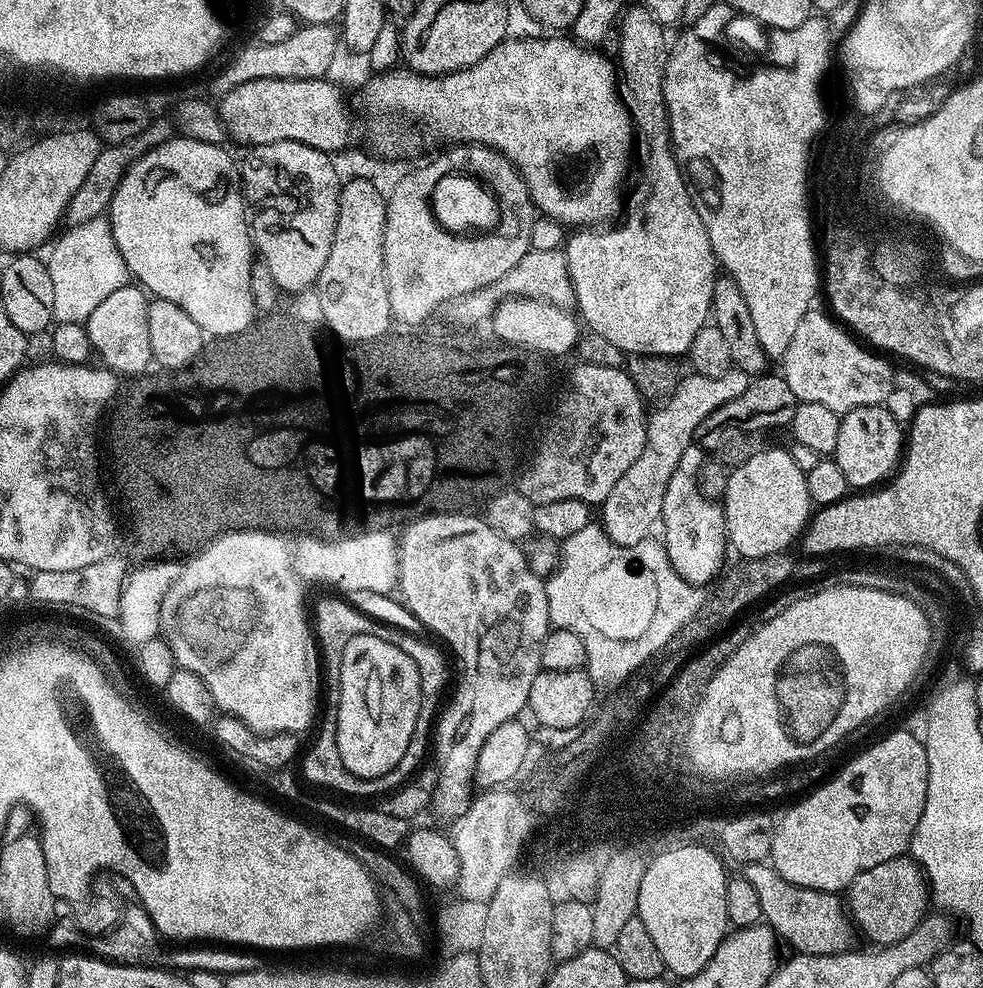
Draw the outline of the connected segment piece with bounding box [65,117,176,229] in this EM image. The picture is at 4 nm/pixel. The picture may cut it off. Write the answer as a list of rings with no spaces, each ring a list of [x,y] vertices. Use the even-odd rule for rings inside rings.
[[[168,117],[155,119],[148,124],[142,134],[138,134],[134,139],[127,140],[124,143],[105,145],[94,163],[90,166],[90,171],[86,174],[85,181],[78,186],[77,193],[74,194],[67,204],[65,212],[66,224],[69,229],[77,228],[83,224],[89,224],[94,218],[104,216],[107,213],[109,203],[113,200],[114,190],[120,185],[122,177],[126,170],[137,161],[138,158],[146,155],[150,150],[156,149],[162,143],[170,141],[175,135],[175,125]]]

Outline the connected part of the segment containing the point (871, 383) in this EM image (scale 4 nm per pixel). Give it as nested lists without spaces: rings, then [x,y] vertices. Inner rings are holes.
[[[808,311],[802,322],[798,322],[798,330],[794,330],[788,352],[782,358],[782,375],[788,381],[790,390],[794,390],[797,401],[822,402],[822,406],[837,414],[858,406],[883,405],[888,392],[894,387],[892,368],[883,360],[885,357],[849,335],[827,311],[816,311]]]

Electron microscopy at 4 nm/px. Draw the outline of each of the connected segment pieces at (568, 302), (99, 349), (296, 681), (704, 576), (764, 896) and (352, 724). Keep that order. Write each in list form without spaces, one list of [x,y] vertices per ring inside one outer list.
[[[558,248],[529,250],[526,254],[522,254],[522,258],[507,274],[502,274],[502,278],[498,278],[498,282],[474,290],[456,300],[448,301],[442,309],[442,316],[444,315],[444,320],[448,324],[472,324],[475,320],[487,321],[496,311],[497,304],[510,296],[538,298],[559,308],[571,309],[575,305],[576,299],[563,251]]]
[[[125,286],[114,290],[114,294],[109,294],[88,319],[86,327],[93,353],[104,359],[101,360],[103,367],[111,368],[121,377],[139,377],[141,374],[147,373],[148,364],[153,363],[148,326],[149,303],[150,300],[145,289],[139,286]]]
[[[228,536],[228,540],[220,540],[220,543],[212,541],[211,544],[200,549],[187,561],[188,565],[181,567],[171,586],[162,598],[160,610],[159,635],[163,638],[177,665],[202,678],[206,690],[210,690],[213,705],[221,713],[236,716],[250,730],[263,732],[265,736],[275,736],[277,732],[289,734],[301,734],[312,724],[312,715],[318,712],[318,688],[312,685],[312,663],[318,660],[318,644],[314,639],[313,629],[310,627],[310,616],[304,613],[304,594],[306,587],[297,583],[294,570],[287,567],[288,553],[280,540],[272,540],[272,536]]]
[[[693,446],[686,450],[686,454],[682,454],[682,458],[678,458],[678,466],[674,466],[674,474],[670,474],[670,482],[662,498],[659,518],[662,528],[664,524],[662,543],[670,566],[686,582],[697,586],[711,585],[721,575],[725,567],[724,548],[726,552],[729,547],[724,509],[717,501],[715,504],[707,500],[700,493],[700,484],[696,481],[704,464],[704,455],[706,452],[703,447]]]
[[[761,862],[758,864],[745,864],[742,868],[742,874],[746,878],[746,882],[750,882],[750,886],[754,886],[754,890],[758,893],[758,898],[762,905],[762,920],[763,923],[767,924],[769,928],[775,929],[777,935],[786,943],[789,944],[793,949],[793,953],[802,955],[802,956],[833,956],[839,952],[847,952],[853,947],[852,944],[852,928],[854,932],[854,924],[851,919],[846,915],[846,904],[843,899],[837,893],[834,892],[823,892],[822,890],[810,890],[806,886],[794,886],[794,882],[786,882],[786,878],[782,878],[778,874],[778,870],[772,867],[771,863]]]
[[[358,634],[342,650],[341,694],[337,716],[338,751],[343,765],[358,778],[378,778],[402,759],[418,726],[418,667],[396,646],[369,634]]]

